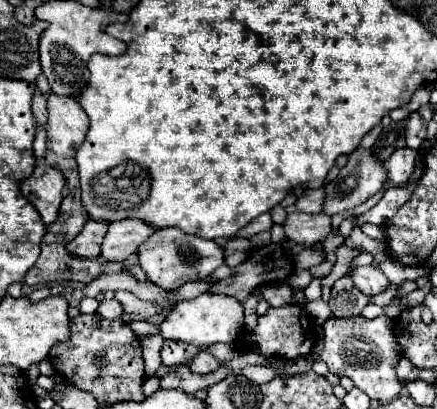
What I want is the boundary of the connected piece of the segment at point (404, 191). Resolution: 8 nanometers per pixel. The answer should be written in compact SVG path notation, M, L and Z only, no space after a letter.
M411 183L407 187L401 187L401 189L389 189L385 191L383 199L373 207L369 209L367 213L359 215L353 219L353 225L365 225L365 223L375 223L375 225L383 225L387 219L391 219L397 209L409 201L413 189L417 187L417 183Z

